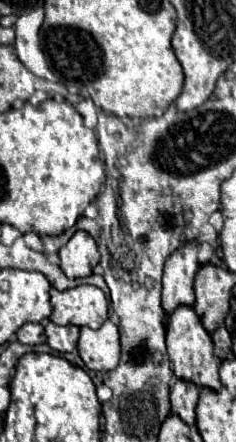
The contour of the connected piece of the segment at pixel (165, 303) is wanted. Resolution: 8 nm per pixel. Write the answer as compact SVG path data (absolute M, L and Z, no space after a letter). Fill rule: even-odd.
M196 241L182 245L166 261L162 279L162 309L166 317L170 317L178 305L194 305L194 277L198 267Z

